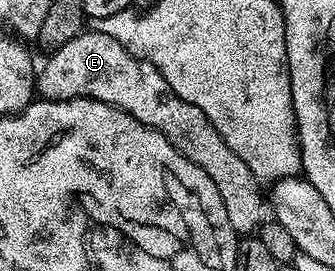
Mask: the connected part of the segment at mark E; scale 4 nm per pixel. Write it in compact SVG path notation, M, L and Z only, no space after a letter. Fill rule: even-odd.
M96 31L80 33L71 43L63 43L63 47L52 50L46 57L49 58L45 66L42 69L40 66L35 77L36 92L44 100L90 97L127 111L127 115L139 119L139 123L159 131L183 156L191 159L191 163L203 167L203 171L211 175L211 183L219 187L223 207L227 207L227 219L231 219L231 227L237 234L253 235L260 230L267 217L267 201L261 198L262 186L251 167L223 143L223 135L215 131L211 119L207 119L195 103L187 103L187 99L179 99L179 95L171 91L171 83L159 75L154 65L131 55L127 47L115 43L111 35Z

